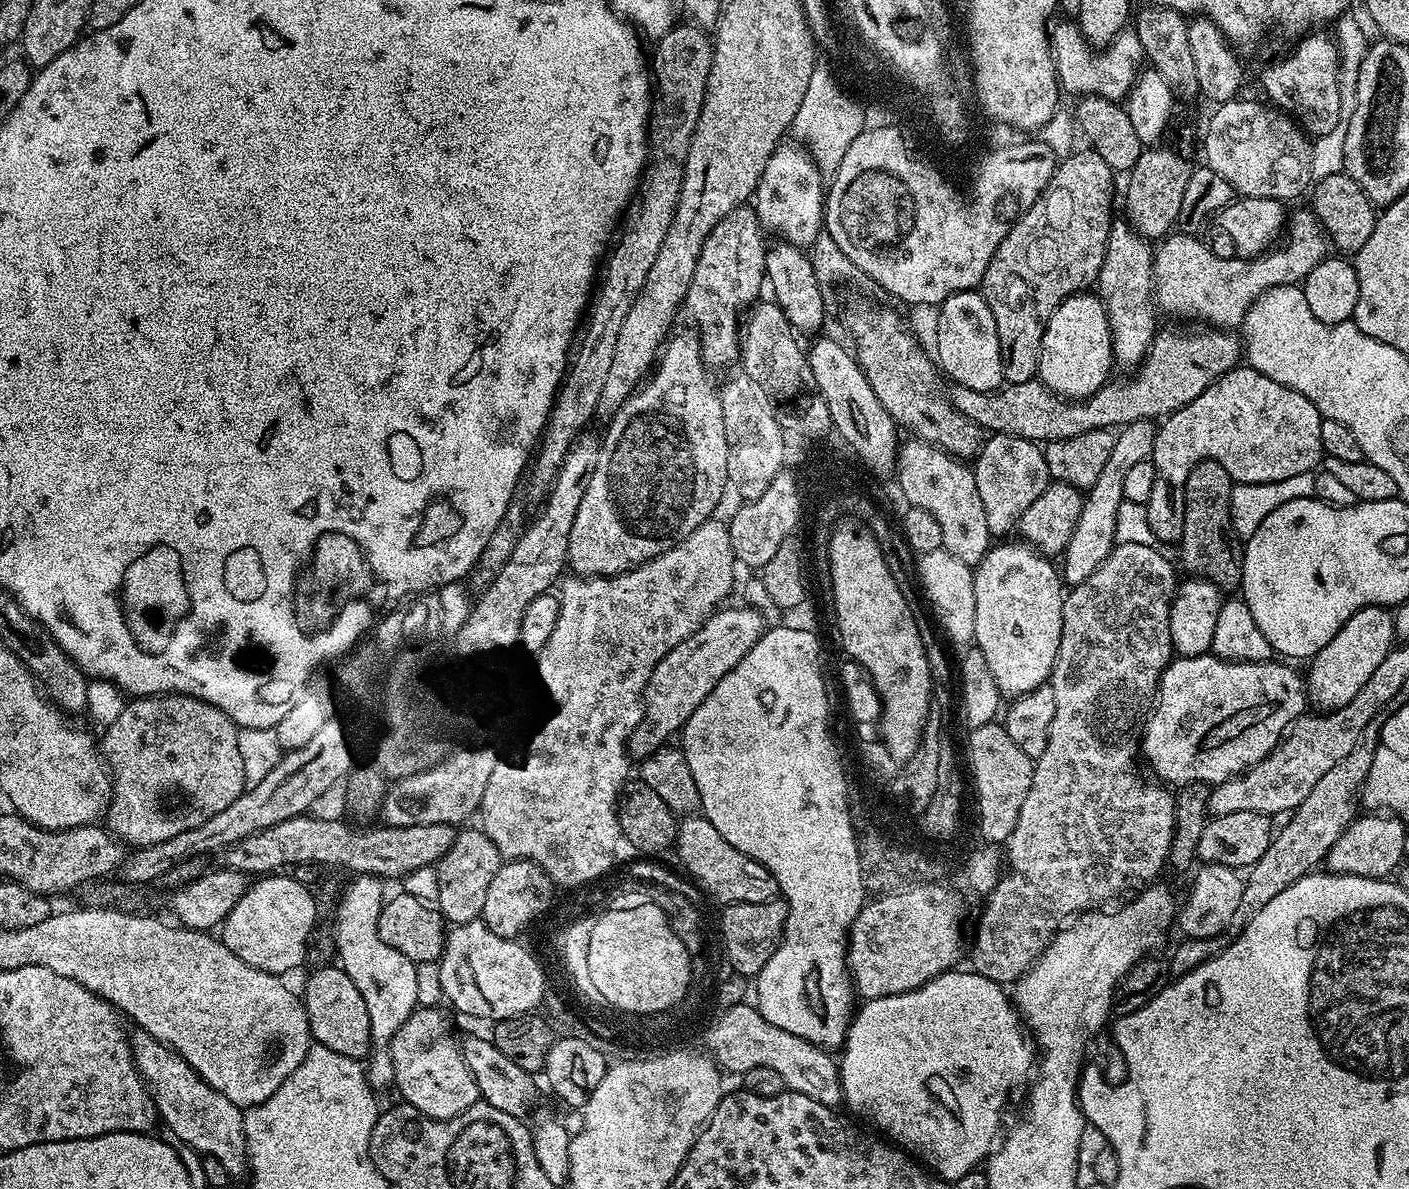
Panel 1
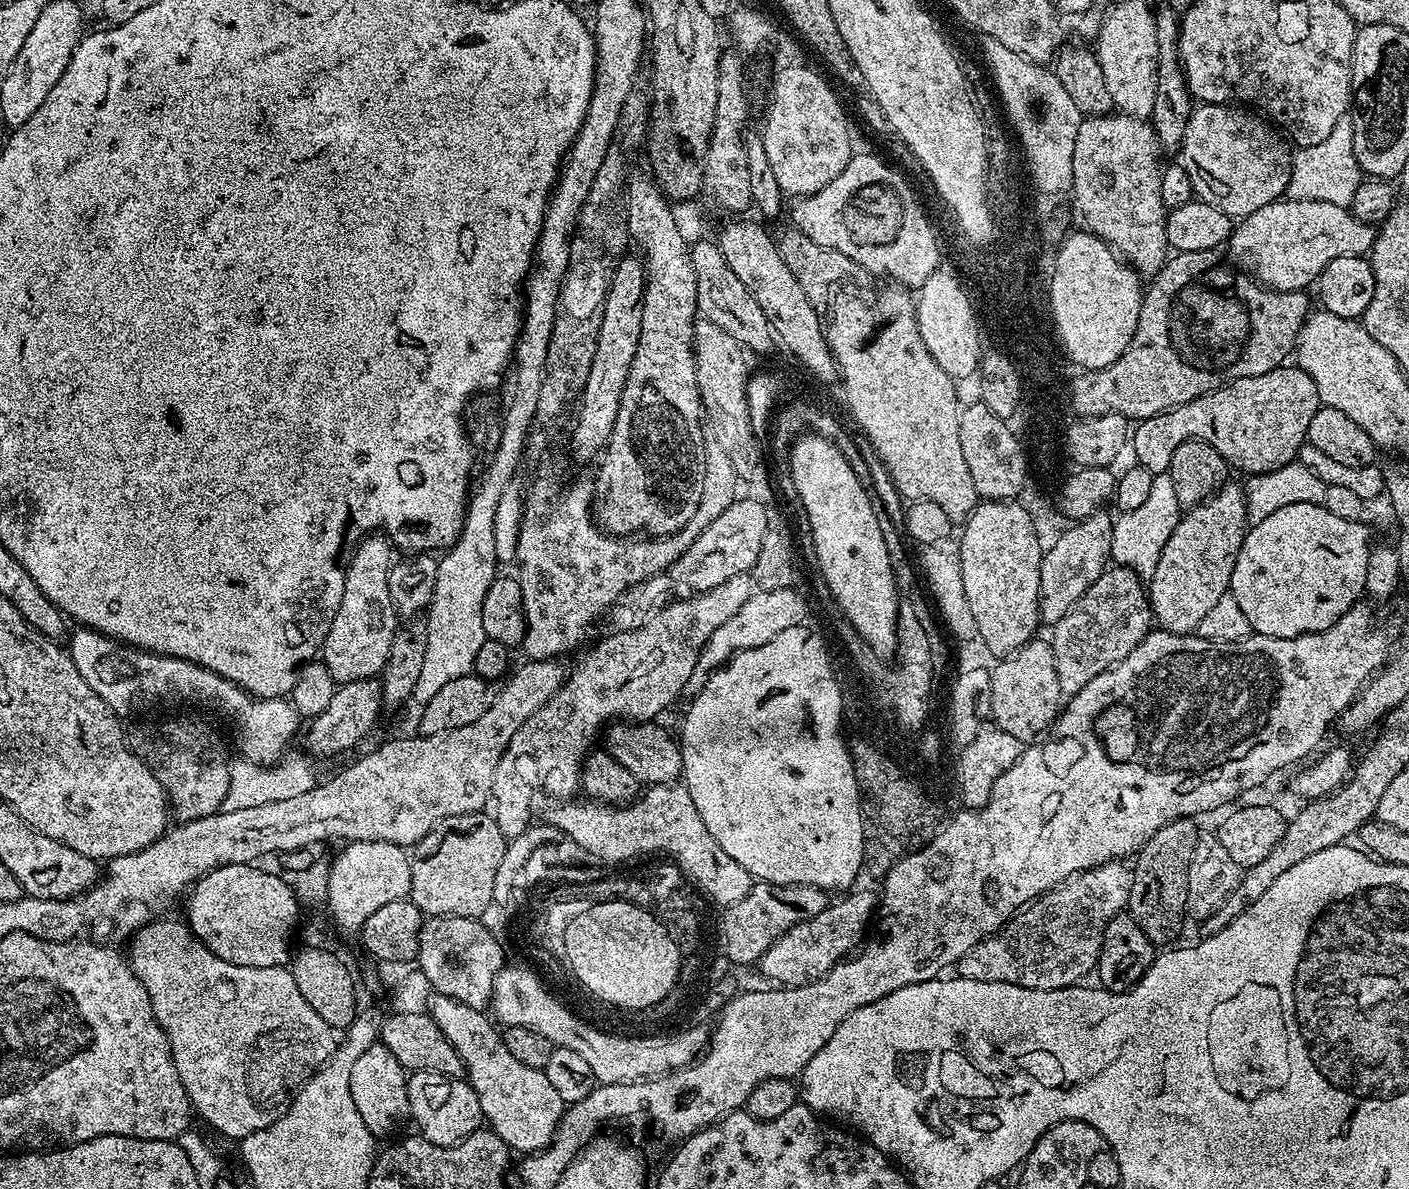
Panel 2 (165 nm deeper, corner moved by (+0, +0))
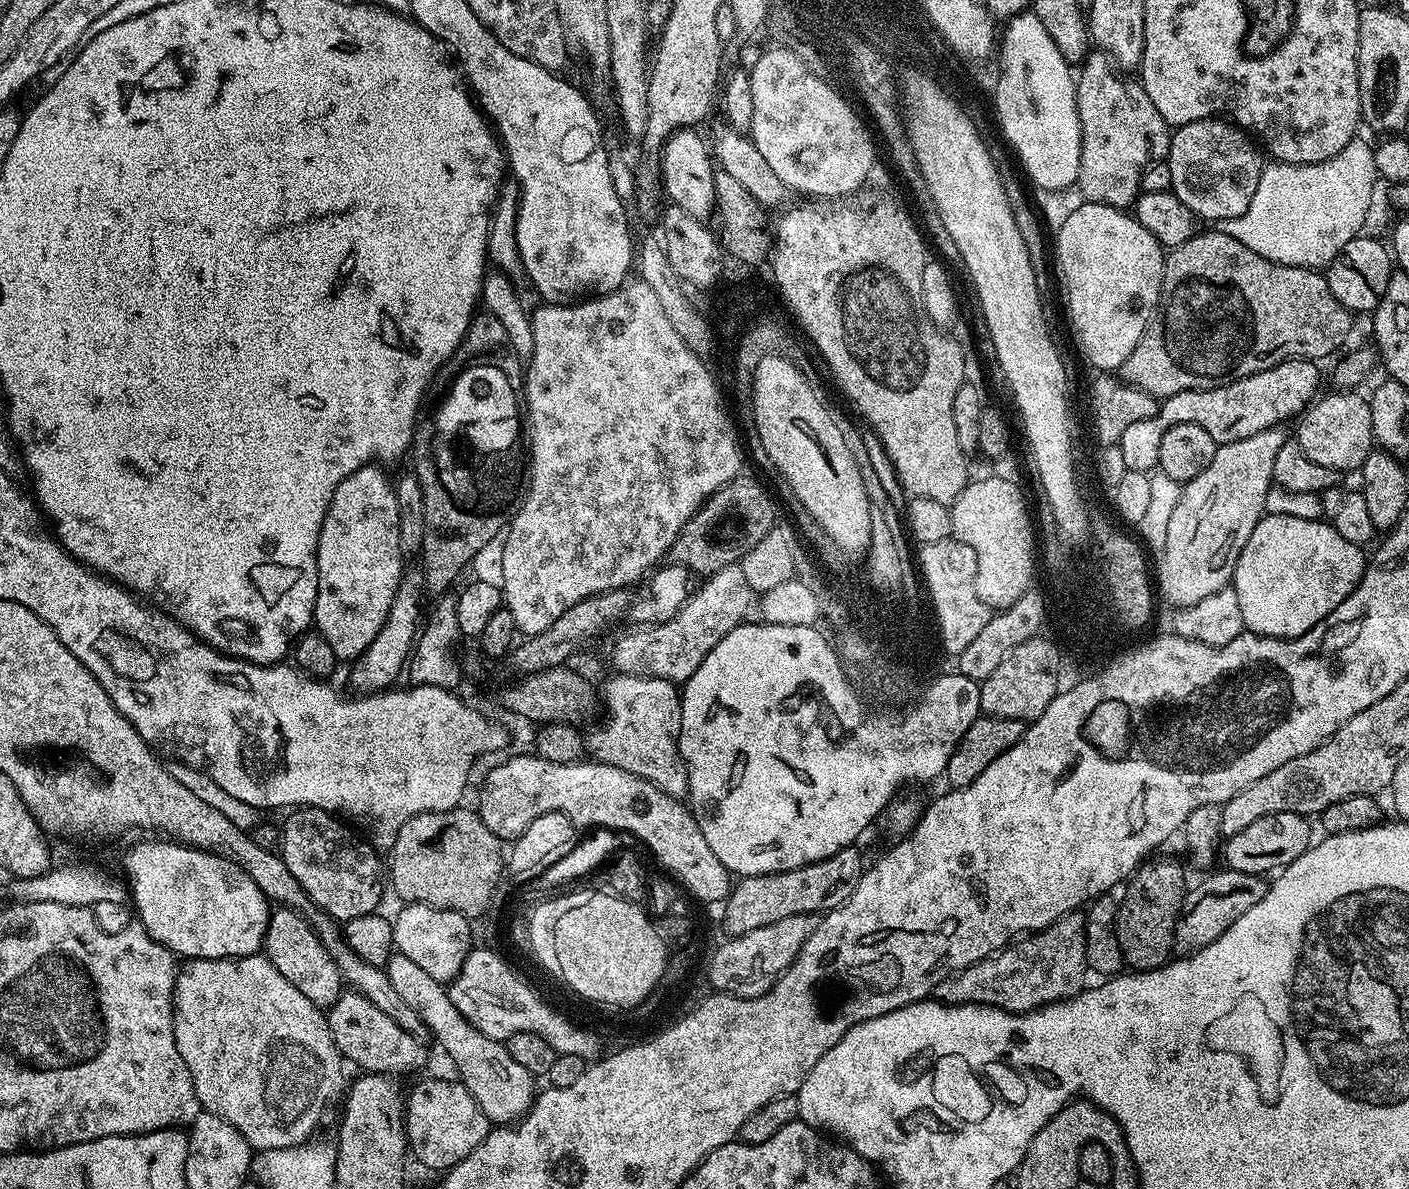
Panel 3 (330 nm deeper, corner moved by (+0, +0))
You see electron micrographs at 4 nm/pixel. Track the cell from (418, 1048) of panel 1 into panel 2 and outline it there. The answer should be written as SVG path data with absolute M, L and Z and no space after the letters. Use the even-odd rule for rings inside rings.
M413 1072L408 1078L408 1101L410 1102L410 1116L418 1127L419 1135L432 1144L437 1144L443 1148L449 1148L451 1144L456 1144L464 1140L470 1133L477 1131L481 1127L484 1115L482 1106L478 1102L478 1094L472 1089L471 1084L464 1080L448 1080L442 1074L433 1072Z

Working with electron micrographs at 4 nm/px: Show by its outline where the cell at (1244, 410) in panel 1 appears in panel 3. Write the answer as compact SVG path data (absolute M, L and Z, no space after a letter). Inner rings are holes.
M1284 360L1270 370L1250 374L1217 388L1182 390L1182 394L1163 397L1154 418L1133 422L1122 434L1119 445L1128 471L1151 473L1160 463L1162 434L1166 434L1166 430L1175 424L1194 422L1202 426L1202 430L1206 430L1217 445L1221 445L1283 425L1283 420L1291 416L1299 417L1317 399L1320 372L1316 368L1319 367L1310 360Z

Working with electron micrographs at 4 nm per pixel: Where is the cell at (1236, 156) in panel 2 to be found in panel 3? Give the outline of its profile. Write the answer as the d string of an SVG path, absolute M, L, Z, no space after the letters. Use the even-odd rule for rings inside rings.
M1213 118L1179 125L1171 133L1171 138L1166 162L1170 166L1172 193L1201 221L1219 222L1246 214L1246 206L1250 206L1250 198L1254 198L1254 190L1258 190L1258 178L1262 178L1262 170L1266 163L1261 149L1252 145L1253 137L1227 119Z

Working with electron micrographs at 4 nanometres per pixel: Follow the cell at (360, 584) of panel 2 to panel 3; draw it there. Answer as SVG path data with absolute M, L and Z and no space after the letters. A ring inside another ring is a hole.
M375 463L354 470L334 490L334 498L330 498L330 506L326 510L326 518L322 522L322 530L316 547L316 565L318 566L318 594L316 605L312 611L315 631L320 632L326 642L330 642L337 661L351 662L378 638L378 630L386 622L390 614L390 606L394 602L394 594L400 585L400 577L405 571L405 553L400 546L400 530L398 528L398 498L393 481L383 472L383 467Z

